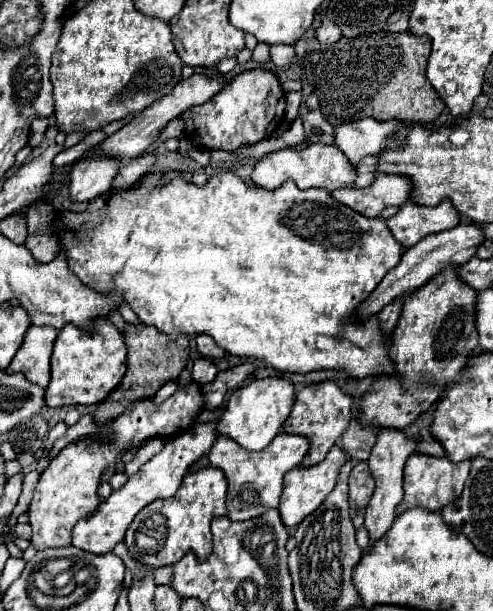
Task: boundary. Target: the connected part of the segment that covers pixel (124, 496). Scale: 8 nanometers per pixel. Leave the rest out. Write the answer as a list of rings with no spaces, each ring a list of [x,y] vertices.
[[[217,419],[211,423],[199,423],[191,431],[175,437],[173,441],[167,441],[165,447],[155,457],[151,457],[135,475],[131,475],[119,491],[113,491],[107,501],[101,501],[97,511],[91,517],[77,521],[77,525],[73,527],[73,545],[77,549],[89,551],[89,553],[105,555],[117,543],[121,543],[131,521],[145,505],[149,505],[155,499],[167,499],[167,497],[175,495],[187,469],[211,449],[211,445],[217,437],[215,423],[217,423]]]

